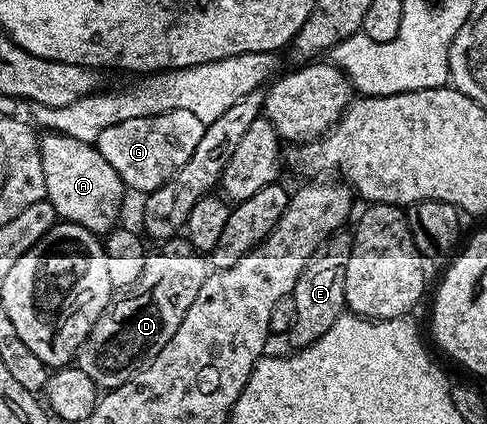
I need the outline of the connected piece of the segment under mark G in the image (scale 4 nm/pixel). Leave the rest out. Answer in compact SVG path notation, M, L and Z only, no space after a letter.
M169 110L149 118L129 118L129 122L117 122L117 126L101 130L97 147L128 189L136 188L140 194L148 194L185 166L201 139L204 127L201 118L189 114L189 110Z

